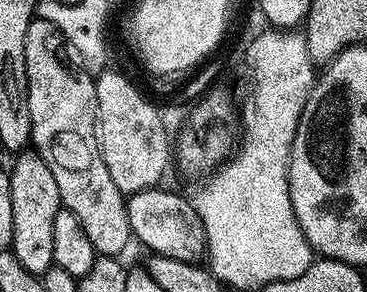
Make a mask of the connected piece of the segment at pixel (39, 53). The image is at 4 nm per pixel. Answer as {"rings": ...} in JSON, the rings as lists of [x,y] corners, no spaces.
{"rings":[[[35,17],[25,31],[25,75],[27,76],[27,102],[29,103],[29,119],[31,120],[31,145],[35,152],[49,163],[49,171],[53,171],[53,180],[57,182],[57,191],[62,208],[73,211],[85,227],[85,235],[89,235],[89,243],[93,243],[96,254],[100,256],[120,256],[127,244],[132,244],[131,228],[127,218],[127,202],[125,194],[119,190],[117,183],[109,176],[105,167],[105,159],[99,150],[97,136],[97,91],[95,77],[86,71],[74,73],[67,62],[69,49],[65,44],[61,31],[53,27],[45,19]]]}

